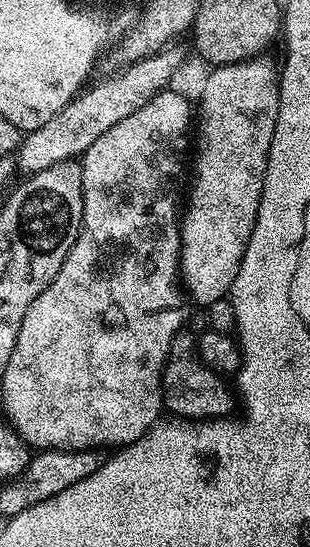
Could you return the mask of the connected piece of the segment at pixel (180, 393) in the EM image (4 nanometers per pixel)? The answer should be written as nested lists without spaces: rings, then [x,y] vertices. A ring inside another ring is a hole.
[[[175,335],[168,362],[164,365],[164,410],[180,420],[227,419],[231,415],[228,413],[238,406],[233,387],[231,390],[224,383],[227,381],[200,359],[199,353],[188,354],[188,350],[198,350],[198,346],[188,346],[188,338],[177,338]]]

